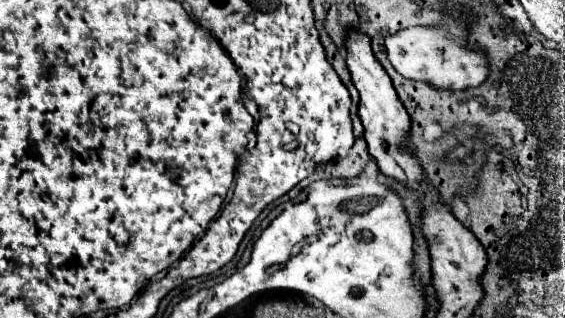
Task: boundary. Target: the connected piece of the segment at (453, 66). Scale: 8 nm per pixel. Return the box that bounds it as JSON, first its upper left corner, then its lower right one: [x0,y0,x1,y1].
[386,27,488,89]

